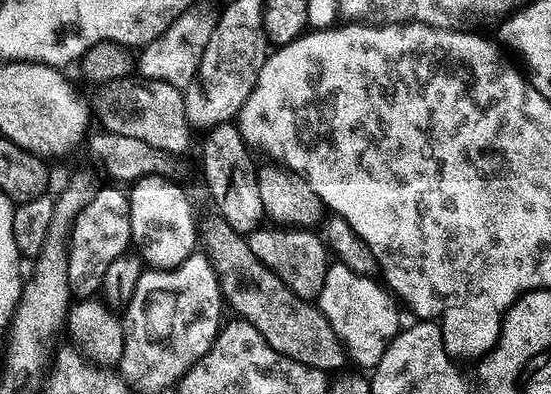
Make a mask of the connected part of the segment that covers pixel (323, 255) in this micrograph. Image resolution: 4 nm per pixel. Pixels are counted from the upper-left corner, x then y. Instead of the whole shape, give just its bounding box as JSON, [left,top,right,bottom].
[248,227,331,299]

